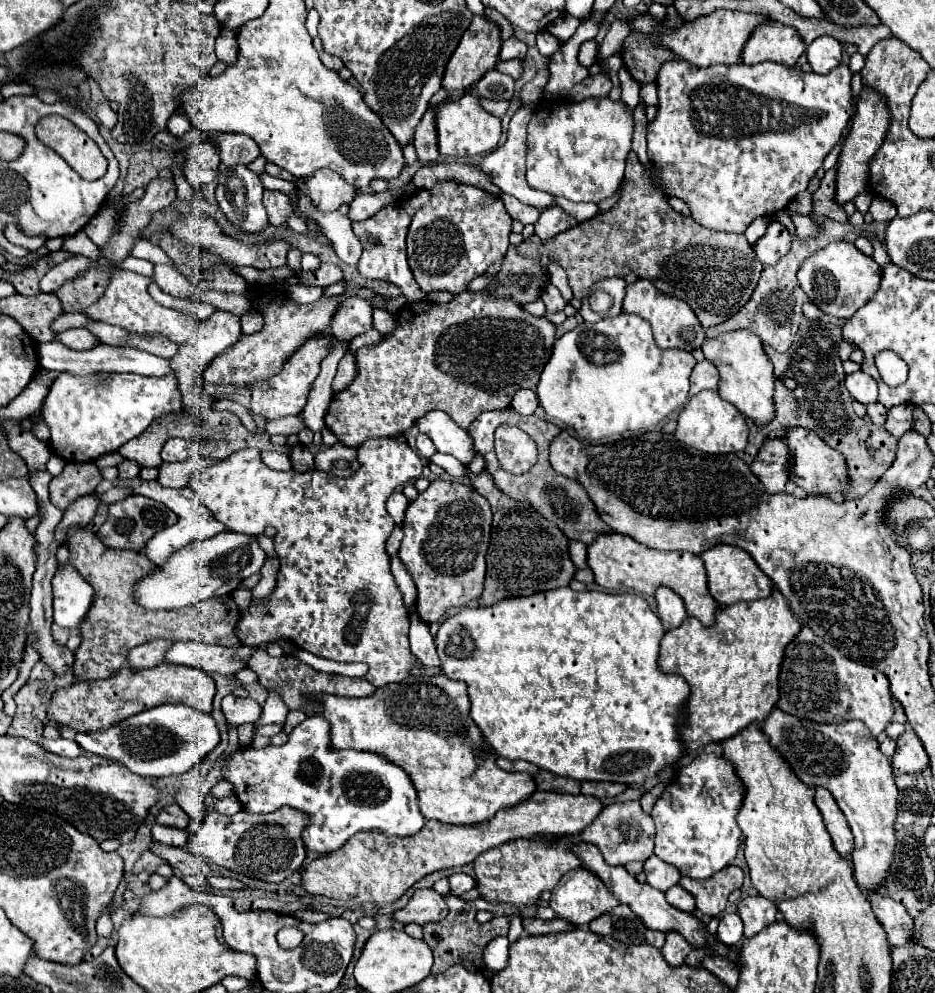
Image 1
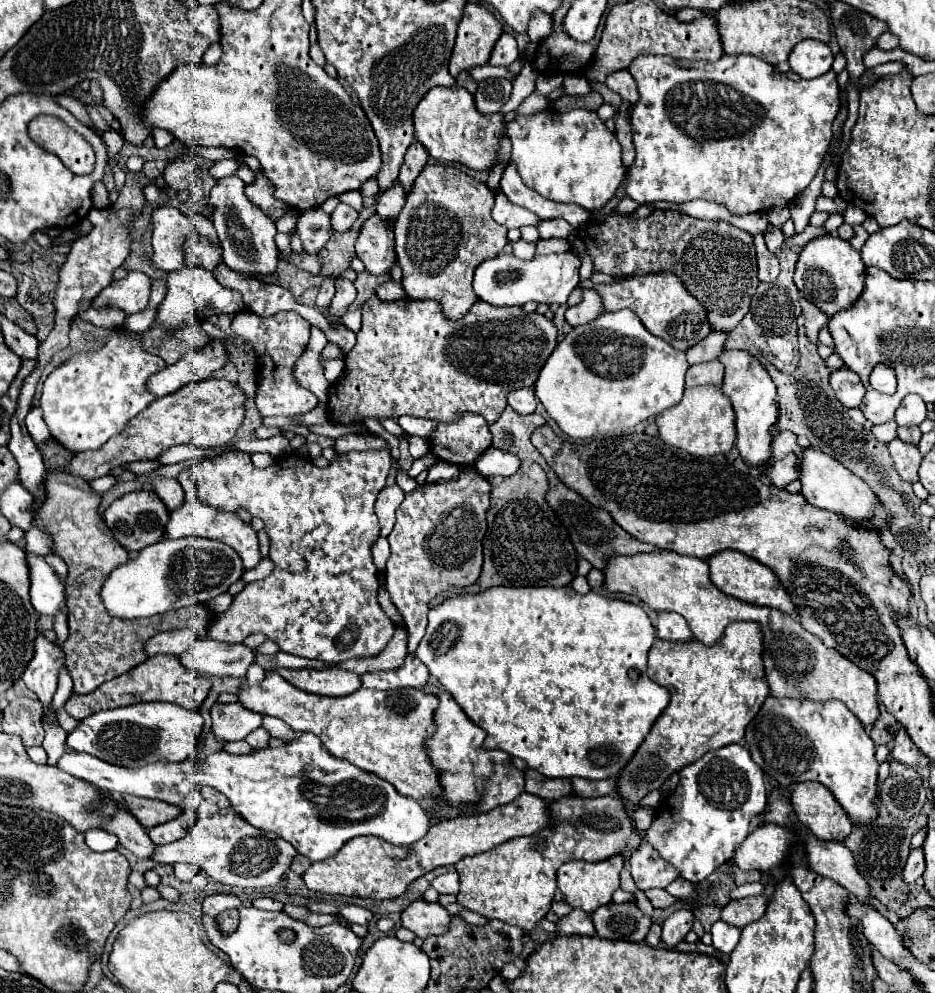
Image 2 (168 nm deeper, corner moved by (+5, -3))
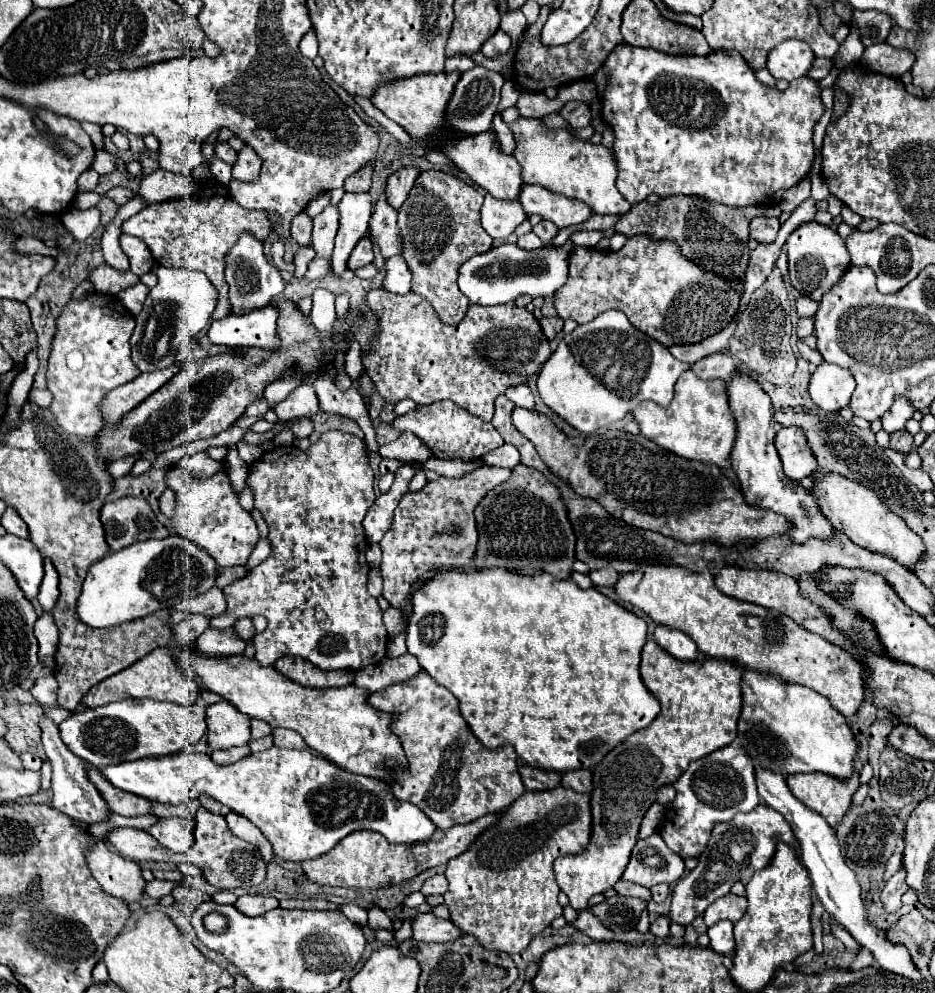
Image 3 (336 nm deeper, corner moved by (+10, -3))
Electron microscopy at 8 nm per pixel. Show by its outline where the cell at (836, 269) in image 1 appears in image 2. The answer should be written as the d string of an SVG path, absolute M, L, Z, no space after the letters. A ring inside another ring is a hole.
M830 234L818 236L802 248L800 258L796 262L796 272L794 272L794 282L802 292L802 296L812 304L816 304L828 316L834 316L836 312L846 310L858 300L858 296L862 294L864 278L866 278L866 266L860 258L860 252L852 248L850 242Z

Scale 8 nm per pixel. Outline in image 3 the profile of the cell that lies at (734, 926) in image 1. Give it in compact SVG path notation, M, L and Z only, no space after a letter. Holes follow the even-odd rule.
M721 920L717 924L713 924L709 930L707 930L709 938L711 938L711 948L719 954L725 954L725 956L731 956L733 954L733 948L735 948L735 942L733 942L733 924L729 920Z

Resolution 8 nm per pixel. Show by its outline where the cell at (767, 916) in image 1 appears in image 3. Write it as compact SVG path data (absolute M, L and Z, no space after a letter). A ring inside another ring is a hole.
M725 894L719 900L715 900L703 914L705 924L713 926L719 920L731 920L733 924L747 912L747 898L745 896L735 896L735 894Z

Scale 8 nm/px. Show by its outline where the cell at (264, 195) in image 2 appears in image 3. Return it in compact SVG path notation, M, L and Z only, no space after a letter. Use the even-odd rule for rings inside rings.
M249 146L239 152L239 160L233 166L233 180L237 182L257 182L261 172L261 160Z

